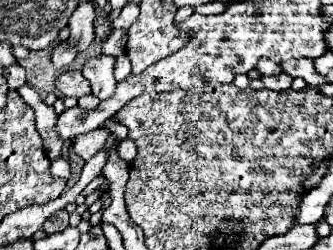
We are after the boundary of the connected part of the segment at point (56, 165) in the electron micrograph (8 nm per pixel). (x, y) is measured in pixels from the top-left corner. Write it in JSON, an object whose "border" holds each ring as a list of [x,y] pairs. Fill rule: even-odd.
{"border":[[[65,158],[55,160],[55,162],[53,162],[53,166],[51,166],[51,172],[53,172],[53,176],[59,176],[59,178],[63,178],[63,180],[69,180],[69,176],[71,176],[69,162],[67,162]]]}

